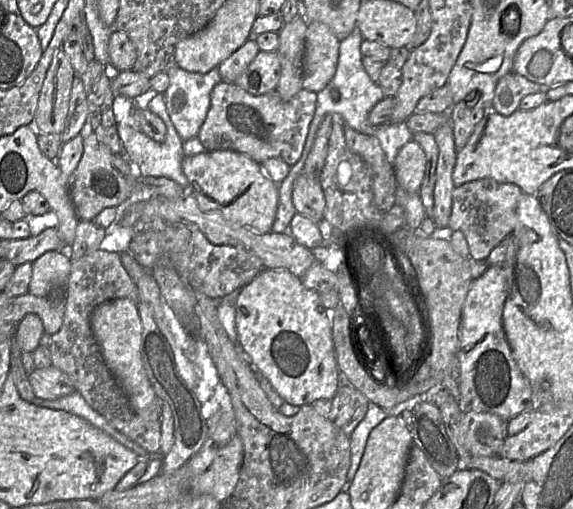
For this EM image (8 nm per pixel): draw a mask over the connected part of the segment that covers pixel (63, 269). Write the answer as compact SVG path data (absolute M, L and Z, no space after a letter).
M47 251L32 263L28 292L45 297L56 288L66 287L70 272L71 259L60 251Z

